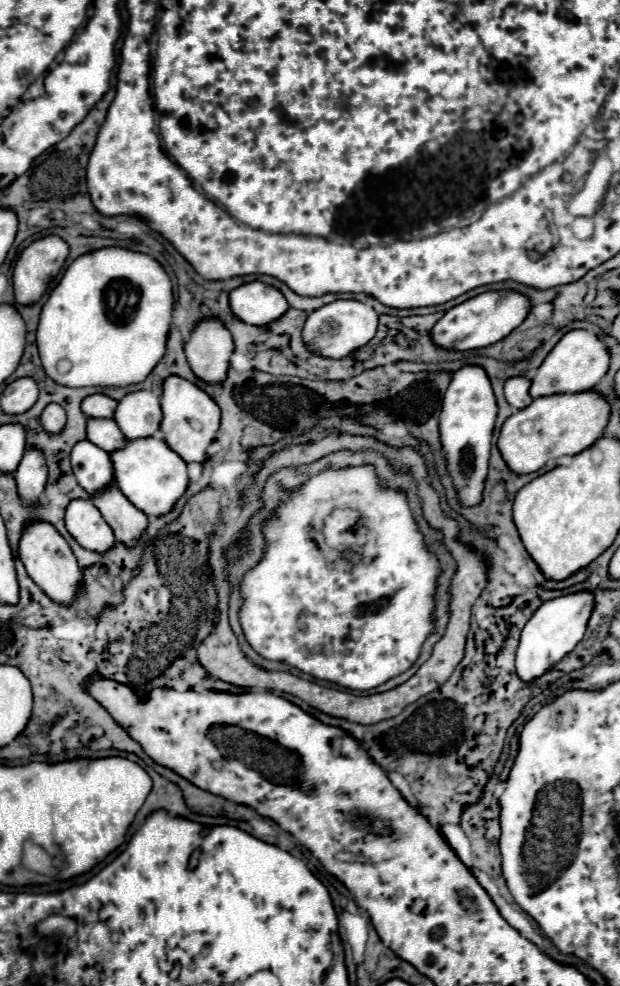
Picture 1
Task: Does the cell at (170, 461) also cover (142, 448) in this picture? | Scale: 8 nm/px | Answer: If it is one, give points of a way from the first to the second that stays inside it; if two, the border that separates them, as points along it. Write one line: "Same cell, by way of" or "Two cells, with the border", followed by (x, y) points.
Same cell, by way of (156, 450)

